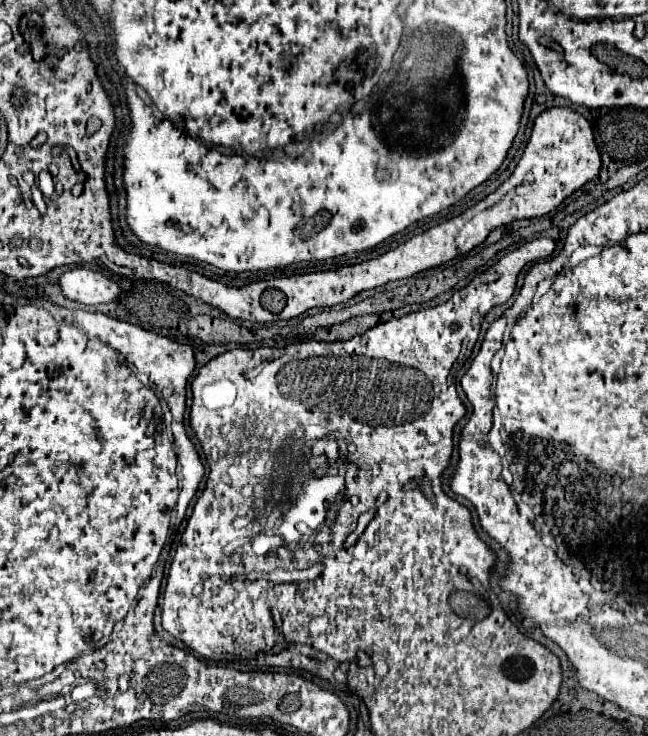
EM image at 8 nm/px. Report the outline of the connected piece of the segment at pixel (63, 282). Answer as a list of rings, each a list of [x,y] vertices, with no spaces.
[[[84,266],[64,272],[60,278],[60,288],[68,300],[88,304],[88,306],[112,302],[120,294],[116,282]]]

